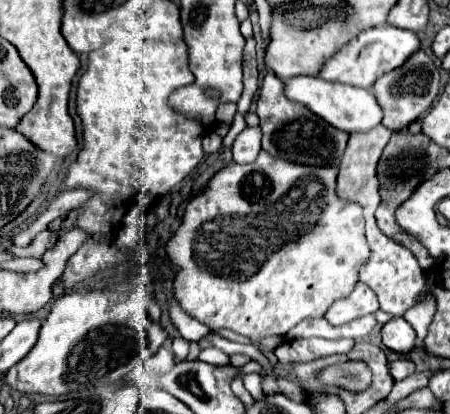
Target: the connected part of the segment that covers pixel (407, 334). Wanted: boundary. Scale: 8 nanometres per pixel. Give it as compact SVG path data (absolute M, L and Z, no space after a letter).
M393 318L381 328L381 338L383 346L397 352L397 354L407 354L415 348L415 330L405 318Z

